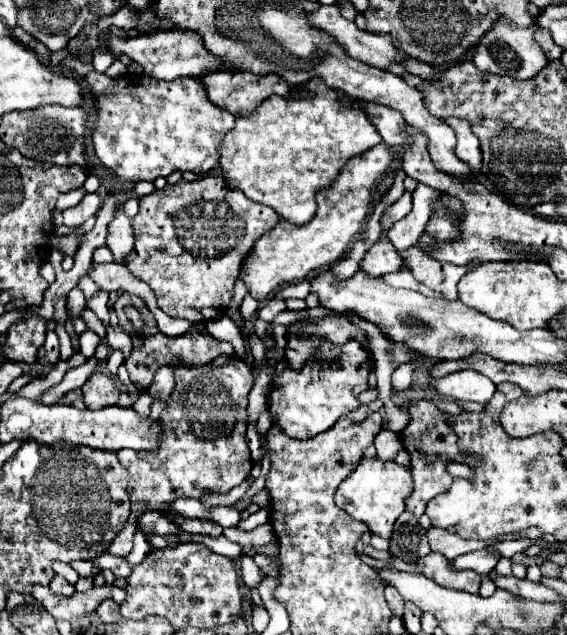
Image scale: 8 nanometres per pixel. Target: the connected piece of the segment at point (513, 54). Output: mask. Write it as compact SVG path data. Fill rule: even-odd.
M500 19L498 23L494 23L490 33L486 33L486 37L482 37L482 41L476 45L476 51L472 55L474 65L478 65L478 69L484 73L492 73L500 77L514 77L514 79L536 77L550 63L550 59L544 55L540 45L534 41L532 37L534 31L536 31L536 25L516 27L514 23Z

